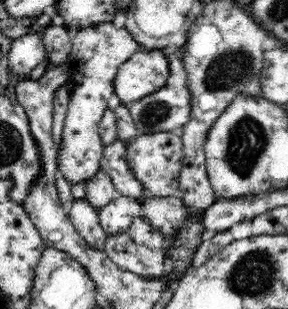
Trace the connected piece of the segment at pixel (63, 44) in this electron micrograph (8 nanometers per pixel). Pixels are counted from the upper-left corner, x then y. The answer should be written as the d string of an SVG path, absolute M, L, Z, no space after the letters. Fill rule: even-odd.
M60 20L55 24L45 26L41 36L47 50L47 55L29 73L28 77L33 81L37 81L45 73L49 64L65 65L65 61L67 61L72 50L73 33Z

